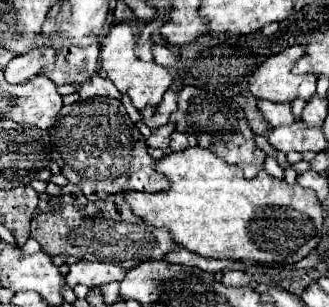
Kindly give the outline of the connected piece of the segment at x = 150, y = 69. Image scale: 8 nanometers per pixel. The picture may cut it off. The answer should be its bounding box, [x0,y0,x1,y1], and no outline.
[100,24,172,110]

